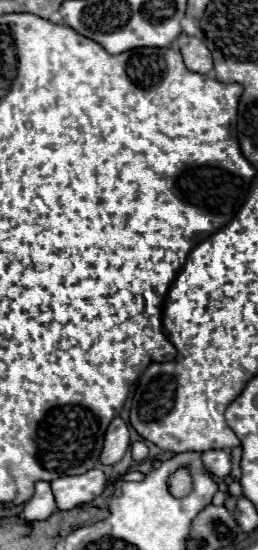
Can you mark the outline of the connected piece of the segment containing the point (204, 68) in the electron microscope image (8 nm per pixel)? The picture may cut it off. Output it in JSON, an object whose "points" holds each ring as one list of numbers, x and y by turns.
{"points":[[180,35,178,37,178,49,182,51,184,63,190,71,202,73,202,75,208,75,212,71,212,67,214,67,212,53,208,51,208,47,198,37]]}

